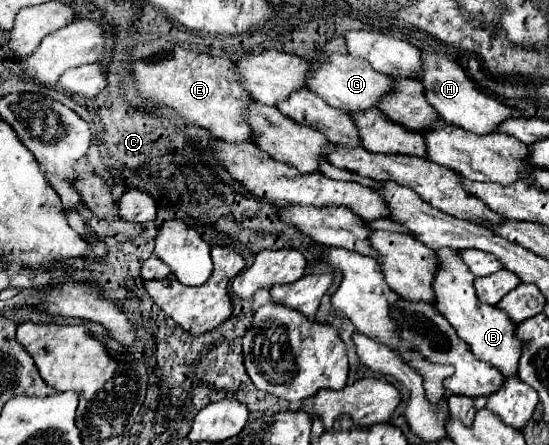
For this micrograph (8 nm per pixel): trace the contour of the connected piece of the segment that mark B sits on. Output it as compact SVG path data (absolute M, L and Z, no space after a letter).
M449 247L443 249L443 253L437 251L437 273L433 277L433 291L435 291L435 307L437 311L453 323L457 335L469 345L471 353L497 367L505 377L517 375L517 361L521 357L521 343L515 337L515 325L509 321L509 317L493 307L485 305L477 299L475 287L473 287L473 275L465 269L465 263L457 251L449 251Z

